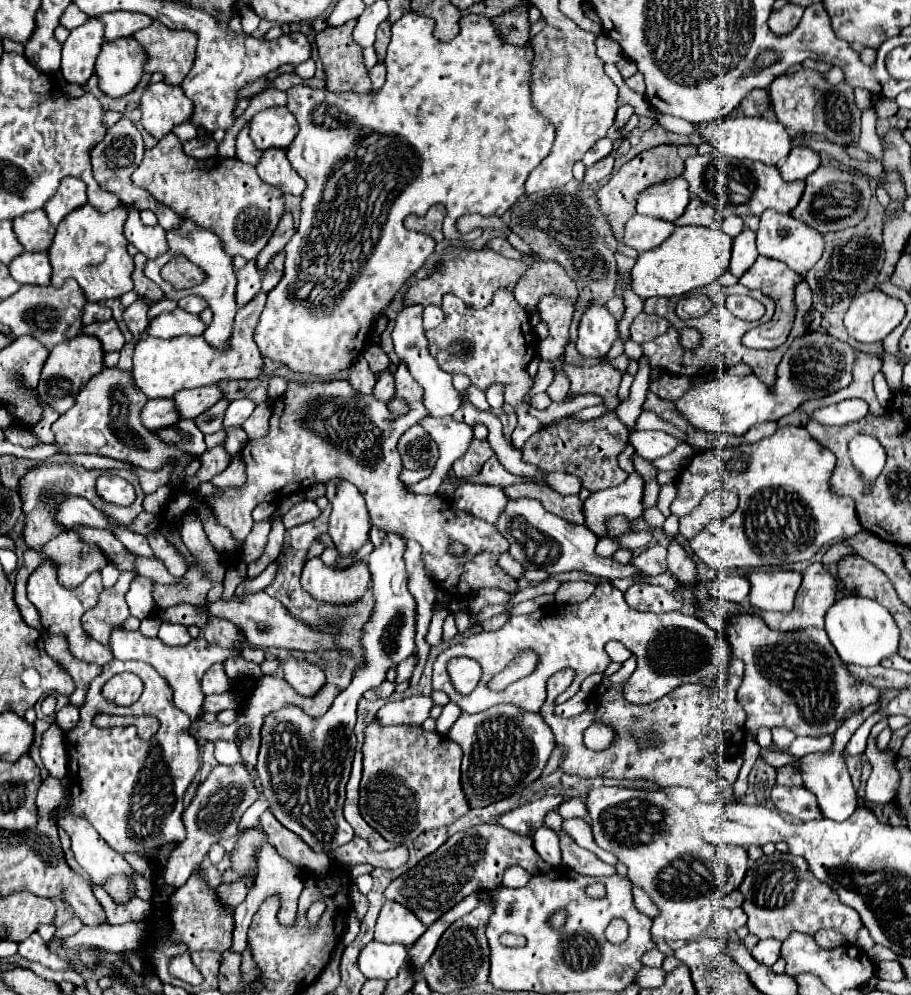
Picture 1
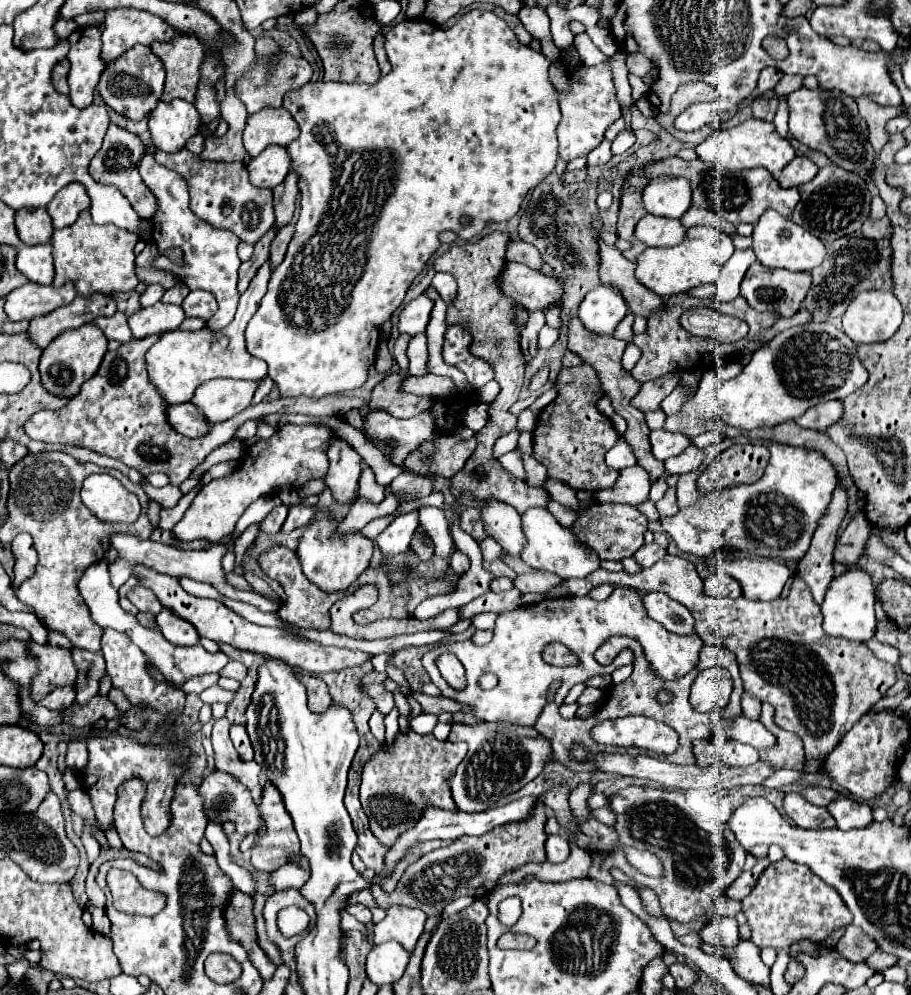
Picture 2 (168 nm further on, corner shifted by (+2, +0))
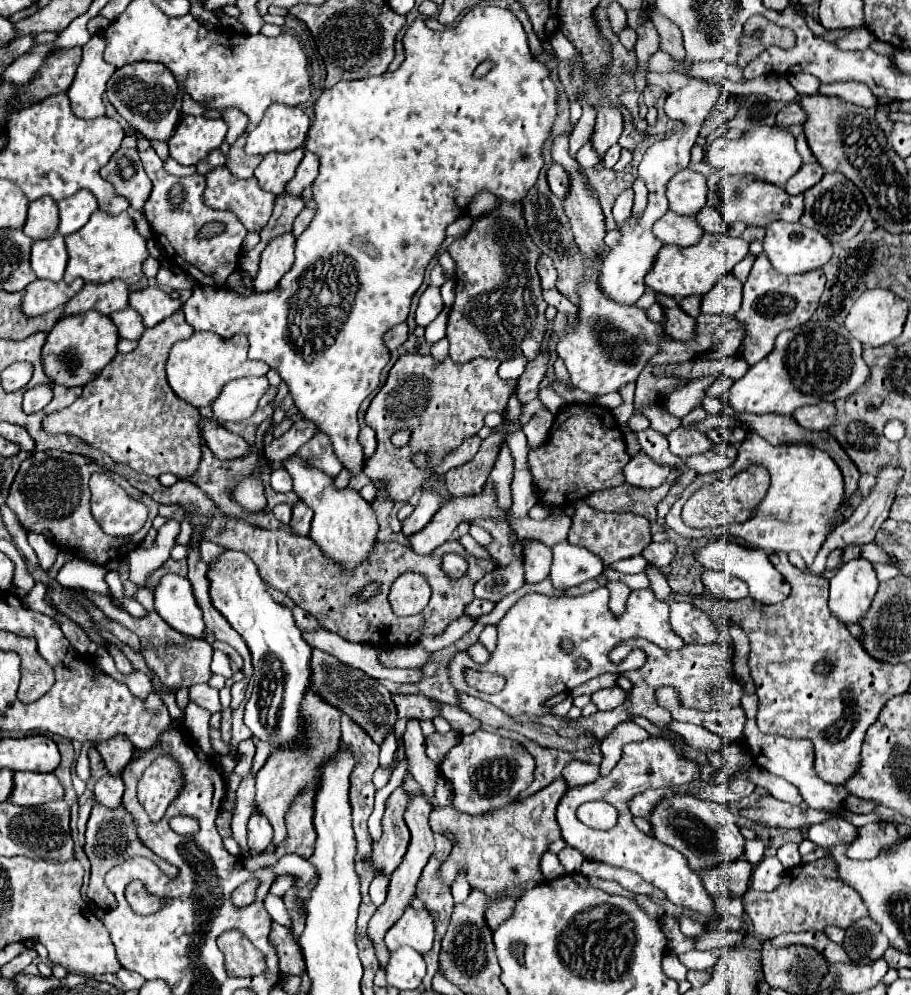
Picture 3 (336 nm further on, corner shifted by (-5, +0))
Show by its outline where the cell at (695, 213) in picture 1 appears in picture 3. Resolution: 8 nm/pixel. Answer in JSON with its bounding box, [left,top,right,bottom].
[697,206,727,234]

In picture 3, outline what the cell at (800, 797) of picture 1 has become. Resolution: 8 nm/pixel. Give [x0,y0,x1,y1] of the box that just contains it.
[807,818,855,846]

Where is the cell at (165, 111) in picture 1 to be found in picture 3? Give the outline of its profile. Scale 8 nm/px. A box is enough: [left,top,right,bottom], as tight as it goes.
[169,116,227,164]

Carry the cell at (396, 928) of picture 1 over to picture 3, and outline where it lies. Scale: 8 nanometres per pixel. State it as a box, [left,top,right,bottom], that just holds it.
[385,908,433,954]

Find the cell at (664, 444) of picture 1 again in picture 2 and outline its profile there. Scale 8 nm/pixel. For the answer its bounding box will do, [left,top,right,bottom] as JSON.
[650,430,692,460]

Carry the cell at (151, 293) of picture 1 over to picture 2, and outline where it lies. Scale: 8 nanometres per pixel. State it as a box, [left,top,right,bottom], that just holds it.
[136,242,178,290]

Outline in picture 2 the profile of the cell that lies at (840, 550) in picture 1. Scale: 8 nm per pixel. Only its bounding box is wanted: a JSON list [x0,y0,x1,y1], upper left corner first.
[834,512,870,566]

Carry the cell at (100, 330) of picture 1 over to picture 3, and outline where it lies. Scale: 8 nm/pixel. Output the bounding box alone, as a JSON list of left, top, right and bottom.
[109,308,145,340]

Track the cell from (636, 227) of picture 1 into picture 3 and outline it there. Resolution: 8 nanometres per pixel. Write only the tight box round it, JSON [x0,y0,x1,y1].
[653,212,703,246]

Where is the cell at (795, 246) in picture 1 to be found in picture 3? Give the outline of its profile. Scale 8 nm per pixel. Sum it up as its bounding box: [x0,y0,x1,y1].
[763,220,833,274]

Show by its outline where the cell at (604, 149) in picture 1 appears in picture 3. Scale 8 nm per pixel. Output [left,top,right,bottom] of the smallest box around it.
[601,144,621,168]

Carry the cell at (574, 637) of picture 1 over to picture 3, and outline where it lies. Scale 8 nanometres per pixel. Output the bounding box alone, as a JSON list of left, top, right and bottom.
[449,588,685,718]

